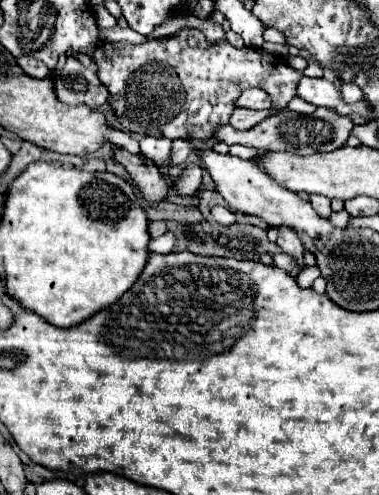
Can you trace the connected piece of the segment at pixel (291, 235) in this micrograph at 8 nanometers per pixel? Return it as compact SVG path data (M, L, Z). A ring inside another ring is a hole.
M281 228L279 230L279 240L277 240L279 248L285 250L297 266L305 266L303 262L303 254L305 254L305 248L301 244L301 240L295 236L295 232L291 232L291 228Z

